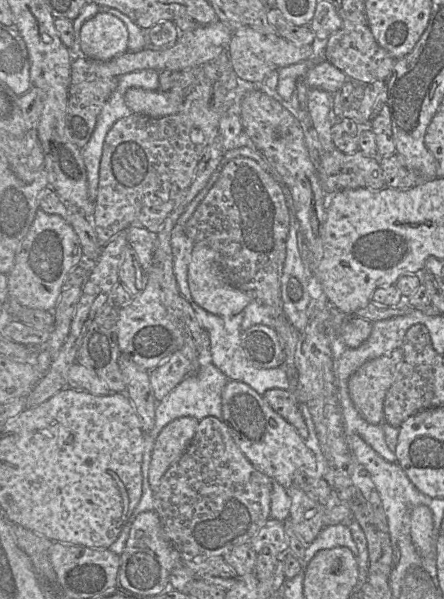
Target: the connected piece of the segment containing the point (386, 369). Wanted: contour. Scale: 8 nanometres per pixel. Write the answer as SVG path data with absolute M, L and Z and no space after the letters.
M401 347L371 359L349 378L350 398L361 416L370 424L384 422L383 403L402 360Z

